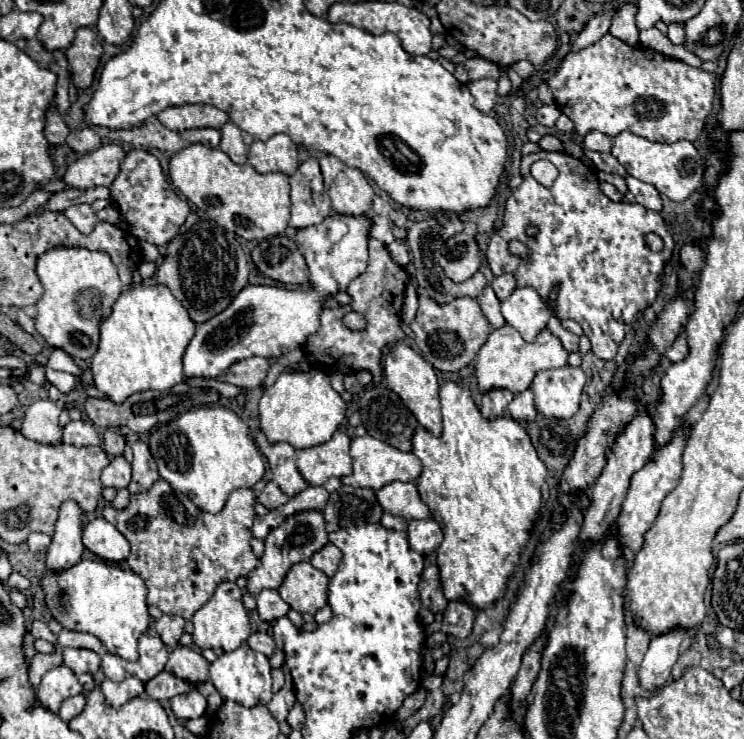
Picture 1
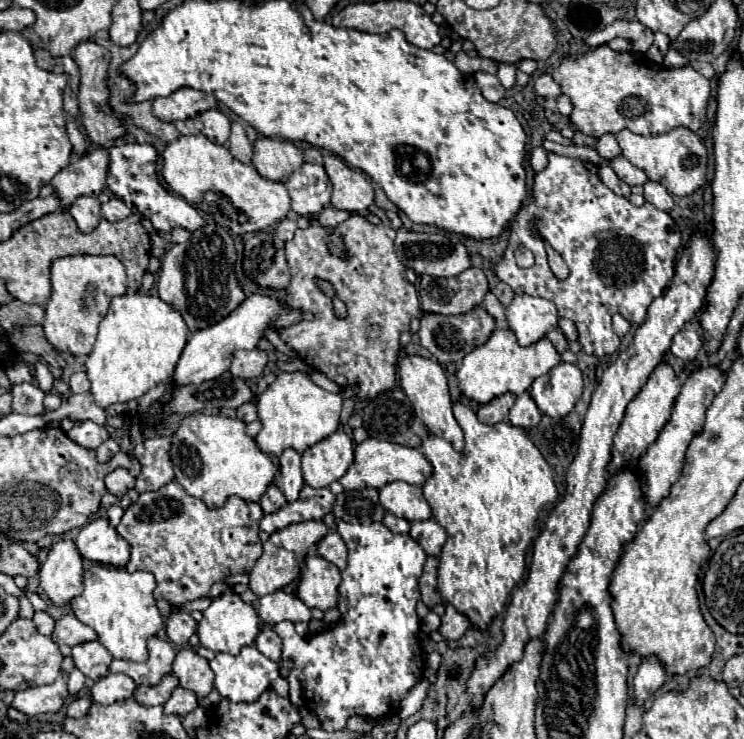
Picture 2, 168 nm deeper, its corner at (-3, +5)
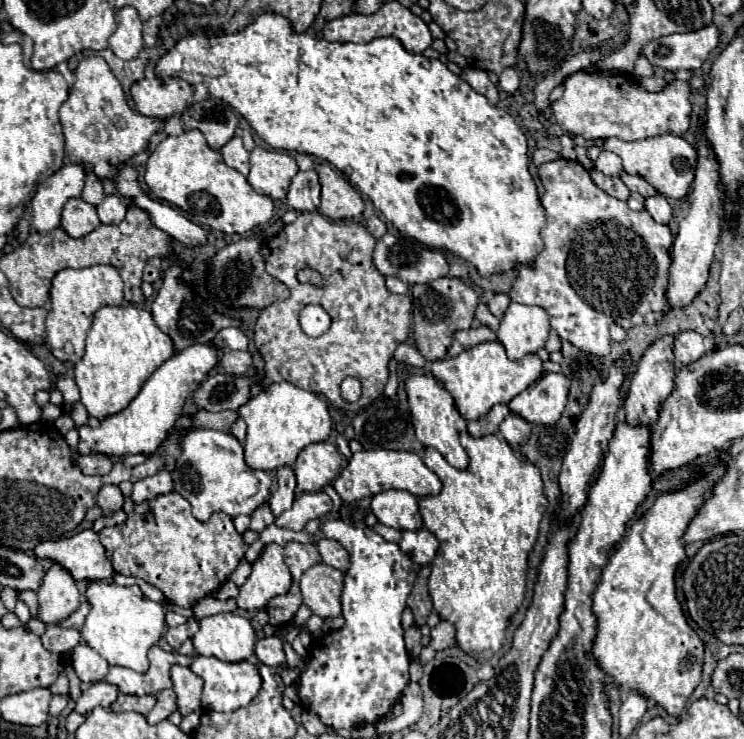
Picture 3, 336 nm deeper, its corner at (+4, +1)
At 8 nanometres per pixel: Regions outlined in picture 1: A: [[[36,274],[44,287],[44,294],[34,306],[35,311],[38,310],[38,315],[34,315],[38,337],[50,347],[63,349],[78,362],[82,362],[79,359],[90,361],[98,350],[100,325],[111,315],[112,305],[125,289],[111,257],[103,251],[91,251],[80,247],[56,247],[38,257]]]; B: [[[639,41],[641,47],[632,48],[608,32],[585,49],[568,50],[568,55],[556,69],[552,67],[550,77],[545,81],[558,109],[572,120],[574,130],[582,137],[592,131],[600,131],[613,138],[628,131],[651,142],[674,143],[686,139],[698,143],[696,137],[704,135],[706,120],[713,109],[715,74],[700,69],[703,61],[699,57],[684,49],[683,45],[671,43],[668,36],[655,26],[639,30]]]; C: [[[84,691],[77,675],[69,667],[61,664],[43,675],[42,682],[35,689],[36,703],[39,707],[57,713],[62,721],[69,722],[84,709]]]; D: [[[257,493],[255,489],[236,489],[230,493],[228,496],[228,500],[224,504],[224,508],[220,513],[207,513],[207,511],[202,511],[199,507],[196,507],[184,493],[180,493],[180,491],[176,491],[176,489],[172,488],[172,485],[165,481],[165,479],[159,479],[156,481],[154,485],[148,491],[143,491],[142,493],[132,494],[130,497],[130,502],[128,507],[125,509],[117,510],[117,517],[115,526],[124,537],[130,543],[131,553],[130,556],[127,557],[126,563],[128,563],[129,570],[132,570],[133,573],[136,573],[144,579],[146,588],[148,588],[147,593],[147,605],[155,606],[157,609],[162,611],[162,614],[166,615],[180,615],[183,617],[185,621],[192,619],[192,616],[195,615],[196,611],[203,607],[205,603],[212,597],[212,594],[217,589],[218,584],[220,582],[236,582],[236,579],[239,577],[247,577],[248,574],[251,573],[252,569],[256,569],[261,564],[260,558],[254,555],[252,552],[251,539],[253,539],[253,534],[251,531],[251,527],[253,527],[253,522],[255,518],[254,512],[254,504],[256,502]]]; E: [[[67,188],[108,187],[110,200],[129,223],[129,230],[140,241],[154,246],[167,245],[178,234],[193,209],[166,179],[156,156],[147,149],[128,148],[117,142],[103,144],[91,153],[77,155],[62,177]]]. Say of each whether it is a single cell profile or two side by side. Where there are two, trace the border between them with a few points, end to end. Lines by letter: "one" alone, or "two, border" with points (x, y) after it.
A: one
B: two, border (641, 46), (658, 50), (663, 54), (678, 58), (698, 68)
C: two, border (83, 693), (74, 694), (66, 698), (59, 706), (57, 713)
D: one
E: two, border (126, 149), (119, 163), (119, 170), (110, 183), (109, 188)

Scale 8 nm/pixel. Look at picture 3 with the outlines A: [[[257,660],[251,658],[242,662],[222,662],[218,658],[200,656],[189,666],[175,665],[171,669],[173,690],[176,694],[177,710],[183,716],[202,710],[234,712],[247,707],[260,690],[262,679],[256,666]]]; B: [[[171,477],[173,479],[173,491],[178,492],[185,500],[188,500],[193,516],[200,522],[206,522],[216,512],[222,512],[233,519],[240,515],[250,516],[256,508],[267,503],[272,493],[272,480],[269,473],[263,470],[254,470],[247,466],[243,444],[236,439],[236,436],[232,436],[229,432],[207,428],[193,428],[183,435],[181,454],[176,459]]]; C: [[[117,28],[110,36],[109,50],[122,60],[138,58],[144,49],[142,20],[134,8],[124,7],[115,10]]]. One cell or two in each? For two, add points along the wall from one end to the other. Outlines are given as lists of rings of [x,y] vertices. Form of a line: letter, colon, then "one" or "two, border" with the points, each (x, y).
A: two, border (186, 667), (189, 667), (202, 681), (200, 704), (203, 709)
B: one
C: one

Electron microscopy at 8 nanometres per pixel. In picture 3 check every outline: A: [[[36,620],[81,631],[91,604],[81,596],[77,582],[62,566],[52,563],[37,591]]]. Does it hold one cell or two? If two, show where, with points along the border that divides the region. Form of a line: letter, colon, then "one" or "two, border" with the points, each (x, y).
A: two, border (84, 600), (72, 613), (61, 624)

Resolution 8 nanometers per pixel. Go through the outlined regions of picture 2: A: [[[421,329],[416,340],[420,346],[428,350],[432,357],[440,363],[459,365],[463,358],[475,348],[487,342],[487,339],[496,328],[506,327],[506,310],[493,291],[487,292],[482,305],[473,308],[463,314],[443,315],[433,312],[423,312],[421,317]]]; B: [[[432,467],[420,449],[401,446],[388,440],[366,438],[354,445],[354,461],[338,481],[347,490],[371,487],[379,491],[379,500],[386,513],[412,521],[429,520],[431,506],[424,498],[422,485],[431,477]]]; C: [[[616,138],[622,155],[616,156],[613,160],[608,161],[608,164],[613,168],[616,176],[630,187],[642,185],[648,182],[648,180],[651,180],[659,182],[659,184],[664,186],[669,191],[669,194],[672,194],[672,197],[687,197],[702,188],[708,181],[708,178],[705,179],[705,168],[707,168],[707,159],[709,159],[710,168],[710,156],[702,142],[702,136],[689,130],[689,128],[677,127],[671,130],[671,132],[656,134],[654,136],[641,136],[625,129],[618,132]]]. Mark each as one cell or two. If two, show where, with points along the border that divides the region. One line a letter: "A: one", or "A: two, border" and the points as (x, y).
A: two, border (482, 305), (490, 316), (497, 327)
B: two, border (421, 486), (396, 480), (385, 483), (378, 490)
C: two, border (622, 154), (638, 167), (648, 179)

